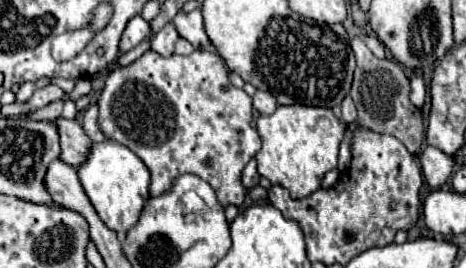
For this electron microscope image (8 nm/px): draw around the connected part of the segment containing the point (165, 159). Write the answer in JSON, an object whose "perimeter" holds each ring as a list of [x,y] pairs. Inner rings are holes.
{"perimeter":[[[148,49],[138,61],[128,67],[114,69],[100,95],[98,123],[108,139],[116,139],[130,151],[134,151],[152,173],[150,195],[158,197],[170,191],[174,179],[182,173],[194,173],[208,181],[218,195],[218,201],[226,205],[242,205],[246,189],[242,187],[240,173],[246,163],[260,149],[260,135],[252,127],[252,97],[230,83],[224,61],[218,53],[196,49],[192,55],[162,57]]]}

